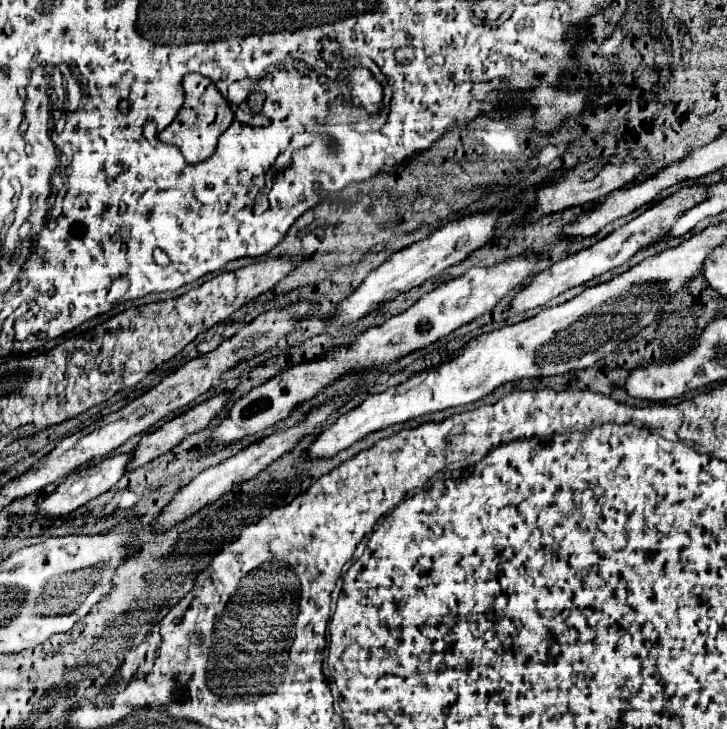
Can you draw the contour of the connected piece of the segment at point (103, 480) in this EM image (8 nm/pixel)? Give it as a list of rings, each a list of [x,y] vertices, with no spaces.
[[[121,454],[121,456],[113,456],[113,458],[105,458],[101,460],[99,464],[95,466],[87,466],[87,468],[79,468],[75,472],[71,472],[57,488],[55,492],[51,492],[49,496],[41,498],[39,502],[39,508],[37,508],[37,516],[43,516],[43,518],[65,518],[69,516],[71,512],[75,512],[79,506],[87,504],[89,500],[101,496],[103,492],[107,492],[109,488],[113,488],[119,478],[125,474],[125,466],[127,462],[131,460],[129,454]]]

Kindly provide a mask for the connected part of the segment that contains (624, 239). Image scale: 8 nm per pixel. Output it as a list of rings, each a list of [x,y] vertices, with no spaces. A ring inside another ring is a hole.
[[[687,186],[687,188],[679,188],[673,196],[649,206],[641,216],[637,216],[635,220],[631,220],[629,224],[613,230],[609,236],[605,236],[603,240],[595,242],[593,246],[585,248],[585,250],[579,250],[575,254],[569,254],[567,258],[555,262],[553,266],[545,268],[543,272],[539,272],[537,276],[531,278],[531,282],[527,286],[523,286],[517,296],[511,300],[511,310],[513,312],[525,312],[525,310],[531,310],[531,308],[537,308],[537,306],[543,306],[547,300],[559,296],[561,292],[573,288],[573,286],[581,286],[585,282],[589,282],[591,278],[611,270],[611,268],[617,268],[621,266],[623,262],[627,262],[635,252],[647,248],[649,244],[657,242],[659,238],[663,238],[663,234],[667,232],[667,228],[691,206],[695,206],[695,202],[701,202],[703,196],[705,196],[705,188],[707,186]]]

